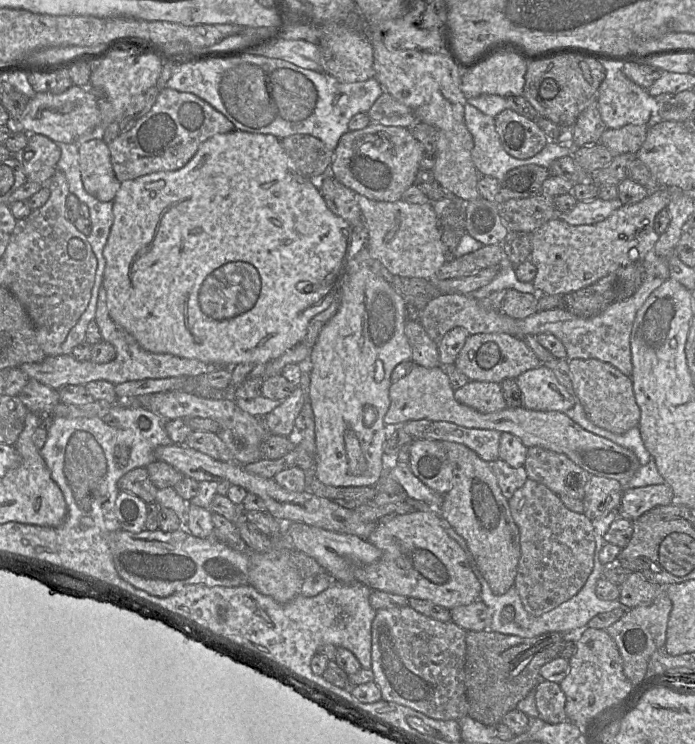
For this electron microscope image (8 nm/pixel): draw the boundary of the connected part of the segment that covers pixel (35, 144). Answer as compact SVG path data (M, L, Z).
M29 134L27 146L14 154L22 163L28 181L47 184L57 171L61 149L44 135Z

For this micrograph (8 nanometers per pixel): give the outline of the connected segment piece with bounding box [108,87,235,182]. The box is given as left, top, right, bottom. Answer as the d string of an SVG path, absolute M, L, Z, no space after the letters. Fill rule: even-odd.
M165 87L160 91L150 111L140 118L129 131L108 144L115 176L123 182L158 171L178 170L191 160L203 142L214 135L226 134L234 130L235 126L231 121L196 95Z

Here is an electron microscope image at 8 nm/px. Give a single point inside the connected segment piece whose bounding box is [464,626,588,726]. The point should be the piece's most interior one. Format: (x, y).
(500, 670)

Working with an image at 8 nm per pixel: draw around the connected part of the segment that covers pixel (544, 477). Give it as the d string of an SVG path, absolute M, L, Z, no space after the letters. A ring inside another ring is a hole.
M529 447L524 468L528 478L537 481L557 495L583 500L591 475L566 455L541 447Z

